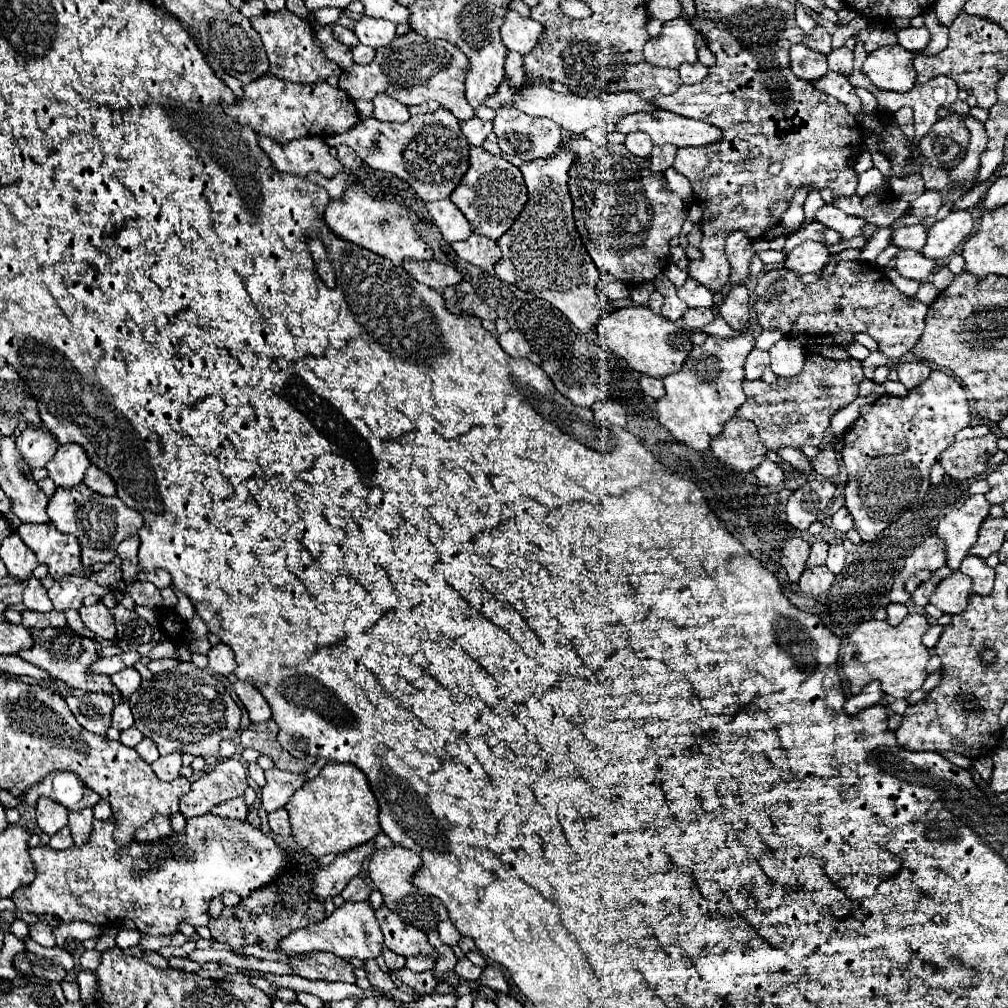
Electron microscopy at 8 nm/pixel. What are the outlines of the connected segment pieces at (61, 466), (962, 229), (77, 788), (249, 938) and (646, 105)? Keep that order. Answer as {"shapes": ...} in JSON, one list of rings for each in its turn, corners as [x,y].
{"shapes":[[[[67,443],[57,447],[57,453],[45,465],[45,469],[49,471],[49,479],[57,487],[75,487],[81,483],[89,465],[91,463],[83,447],[79,447],[77,443]]],[[[951,211],[945,219],[937,221],[933,227],[927,229],[927,243],[921,253],[935,261],[945,259],[971,233],[971,229],[973,229],[971,213]]],[[[67,771],[49,773],[41,783],[31,787],[25,803],[31,803],[31,793],[33,795],[51,795],[51,799],[65,805],[69,811],[93,807],[101,799],[95,791],[85,787],[77,775],[67,773]]],[[[289,853],[289,871],[281,873],[269,887],[251,891],[247,899],[241,899],[235,907],[225,907],[217,919],[209,921],[211,937],[219,943],[229,945],[235,951],[243,951],[247,945],[259,945],[265,951],[275,951],[275,943],[285,939],[291,931],[323,921],[325,905],[313,895],[313,871],[319,869],[317,859],[307,853]]],[[[503,81],[497,89],[497,93],[493,97],[489,97],[485,101],[487,107],[491,109],[499,109],[503,105],[509,105],[513,103],[517,109],[521,109],[523,113],[527,115],[535,115],[535,117],[547,117],[547,119],[553,119],[555,123],[559,123],[565,131],[569,133],[583,133],[587,129],[591,129],[593,125],[607,125],[607,123],[617,123],[621,121],[625,115],[631,115],[631,113],[639,113],[639,111],[645,111],[645,113],[653,113],[657,111],[659,107],[651,101],[651,99],[643,99],[639,93],[635,91],[621,91],[621,93],[605,93],[601,97],[577,97],[577,95],[563,95],[563,93],[557,93],[541,83],[531,83],[527,87],[523,87],[519,93],[511,91],[507,81]]]]}

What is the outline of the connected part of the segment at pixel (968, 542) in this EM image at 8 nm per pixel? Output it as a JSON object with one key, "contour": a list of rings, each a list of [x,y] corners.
{"contour":[[[971,495],[963,507],[947,513],[939,521],[935,535],[945,543],[943,551],[951,571],[959,569],[959,563],[969,555],[971,545],[975,545],[979,527],[989,515],[989,507],[991,505],[983,495]]]}

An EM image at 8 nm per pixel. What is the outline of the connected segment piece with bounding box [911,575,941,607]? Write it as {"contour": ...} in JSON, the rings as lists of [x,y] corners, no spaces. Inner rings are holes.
{"contour":[[[931,575],[931,579],[923,581],[923,583],[915,589],[915,593],[911,595],[911,597],[913,597],[913,603],[919,605],[919,607],[925,607],[925,605],[929,603],[929,597],[931,597],[931,593],[933,593],[933,589],[937,587],[939,581],[941,581],[941,579],[935,577],[935,575]]]}

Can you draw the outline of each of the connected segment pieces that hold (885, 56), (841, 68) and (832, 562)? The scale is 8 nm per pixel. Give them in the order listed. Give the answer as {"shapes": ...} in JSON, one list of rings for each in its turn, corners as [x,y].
{"shapes":[[[[887,45],[871,51],[863,63],[863,73],[873,81],[879,89],[889,91],[911,91],[915,85],[915,67],[913,67],[915,53],[899,47]]],[[[841,47],[841,49],[833,49],[829,55],[829,67],[845,77],[849,77],[851,69],[853,69],[853,51],[847,49],[847,47]]],[[[833,539],[829,543],[829,555],[827,555],[827,563],[831,573],[841,573],[841,569],[845,567],[845,549],[843,549],[843,541],[841,539]]]]}

